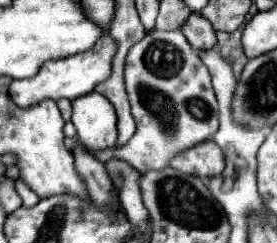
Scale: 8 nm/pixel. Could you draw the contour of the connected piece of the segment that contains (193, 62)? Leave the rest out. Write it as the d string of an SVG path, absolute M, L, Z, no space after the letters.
M151 30L149 34L145 34L145 38L141 42L137 42L129 50L127 66L125 66L125 88L129 94L133 118L137 122L137 132L133 134L133 138L125 146L113 148L113 150L105 149L93 152L83 146L87 152L103 163L115 157L129 162L141 174L145 174L149 170L163 170L169 166L171 158L175 158L177 154L181 154L201 142L211 140L219 128L219 110L217 110L217 100L213 94L209 70L205 70L205 64L201 62L199 52L195 52L189 46L187 38L179 30L177 32L175 30L173 32Z

